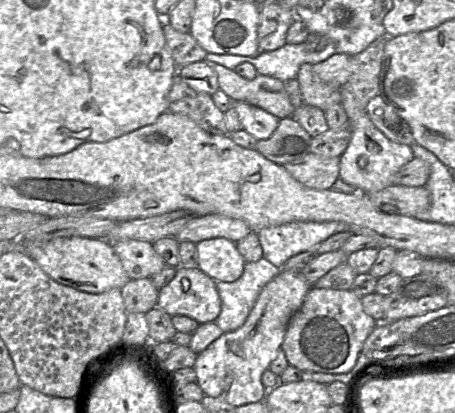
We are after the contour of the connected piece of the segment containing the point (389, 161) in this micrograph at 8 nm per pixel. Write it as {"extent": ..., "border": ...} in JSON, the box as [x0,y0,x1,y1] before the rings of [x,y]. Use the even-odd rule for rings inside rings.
{"extent":[339,87,413,194],"border":[[[341,87],[341,103],[347,113],[352,136],[347,149],[340,156],[339,178],[357,188],[358,193],[373,194],[393,185],[395,175],[413,160],[412,147],[389,140],[377,129],[347,87]]]}

